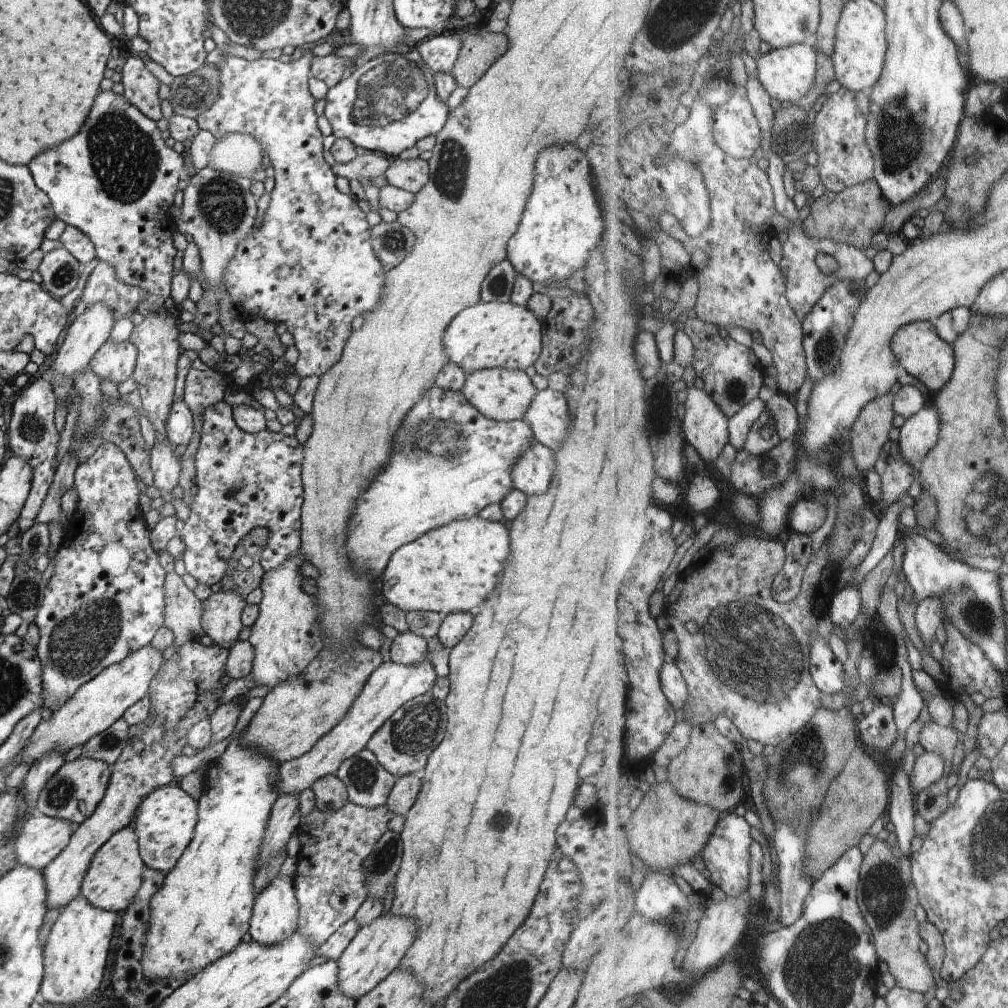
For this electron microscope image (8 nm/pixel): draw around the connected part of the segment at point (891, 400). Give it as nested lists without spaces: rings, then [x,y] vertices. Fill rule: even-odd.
[[[891,391],[878,397],[866,406],[854,424],[854,458],[858,468],[866,474],[876,471],[882,450],[890,441],[894,420],[899,414],[895,407],[896,400],[897,394]]]

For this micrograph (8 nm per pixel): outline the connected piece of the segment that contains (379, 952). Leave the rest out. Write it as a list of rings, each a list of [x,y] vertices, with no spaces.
[[[391,912],[381,915],[375,922],[358,930],[337,961],[339,992],[355,1002],[363,998],[399,968],[402,958],[414,943],[416,936],[417,925],[413,919],[395,916]]]

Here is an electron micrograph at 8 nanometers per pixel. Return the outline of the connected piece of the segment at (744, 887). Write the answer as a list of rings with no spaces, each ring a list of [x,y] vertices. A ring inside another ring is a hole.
[[[729,812],[722,819],[720,826],[714,833],[710,844],[705,848],[702,856],[706,866],[711,871],[711,878],[729,896],[742,896],[752,886],[752,846],[754,846],[754,828],[744,816]]]

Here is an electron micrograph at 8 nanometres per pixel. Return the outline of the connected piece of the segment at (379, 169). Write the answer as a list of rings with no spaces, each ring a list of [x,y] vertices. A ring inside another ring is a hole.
[[[359,151],[357,158],[346,163],[334,164],[332,172],[337,178],[346,178],[348,181],[363,177],[367,179],[378,178],[386,173],[391,166],[392,158],[373,151]]]

